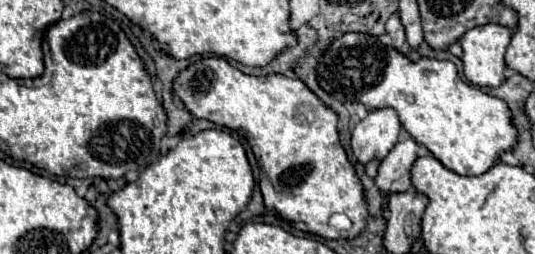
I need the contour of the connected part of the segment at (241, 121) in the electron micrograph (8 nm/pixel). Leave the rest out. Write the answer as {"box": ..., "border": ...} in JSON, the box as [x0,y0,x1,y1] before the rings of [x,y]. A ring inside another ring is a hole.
{"box":[174,56,366,238],"border":[[[212,56],[188,66],[176,78],[174,92],[192,116],[230,128],[248,140],[260,166],[266,208],[276,210],[288,222],[300,222],[304,232],[322,238],[354,238],[366,228],[364,186],[340,144],[338,114],[302,80],[282,74],[248,76],[224,58]],[[336,212],[352,220],[350,232],[338,232],[328,224]]]}

